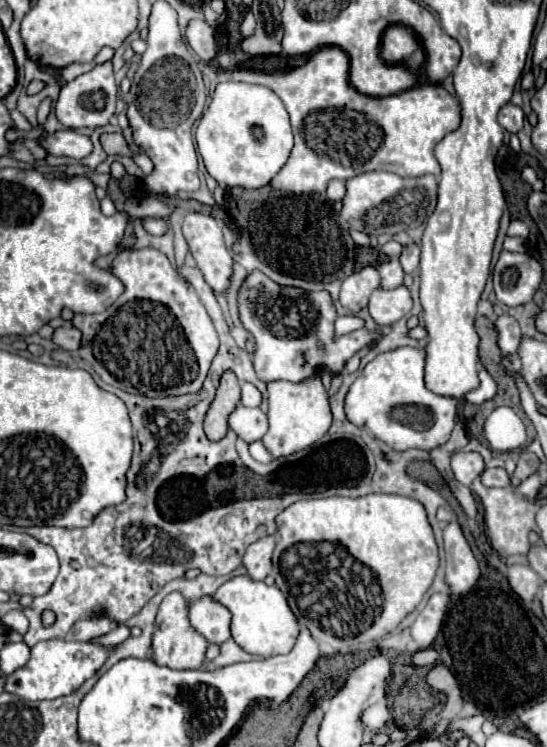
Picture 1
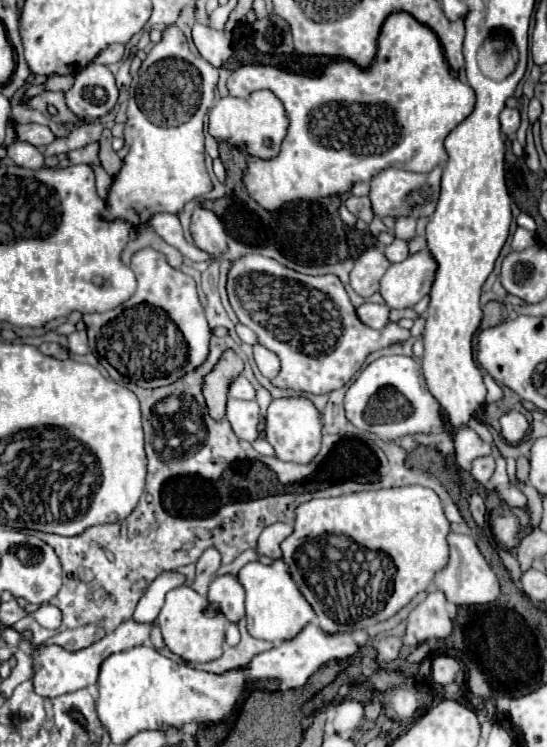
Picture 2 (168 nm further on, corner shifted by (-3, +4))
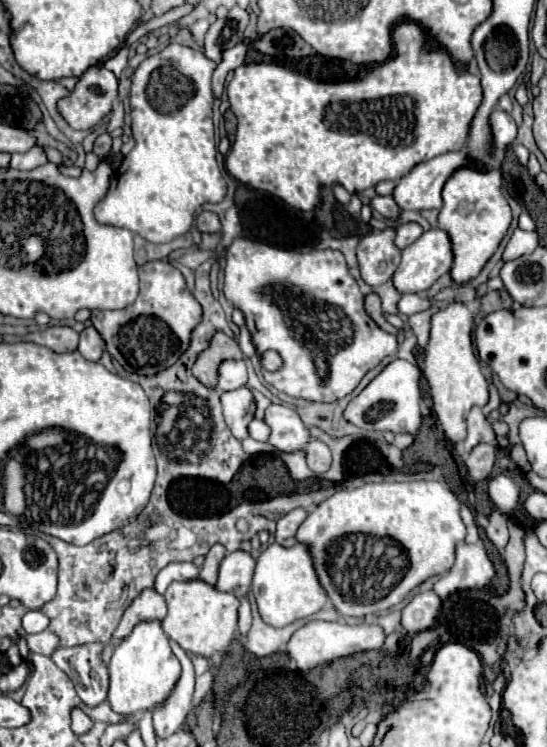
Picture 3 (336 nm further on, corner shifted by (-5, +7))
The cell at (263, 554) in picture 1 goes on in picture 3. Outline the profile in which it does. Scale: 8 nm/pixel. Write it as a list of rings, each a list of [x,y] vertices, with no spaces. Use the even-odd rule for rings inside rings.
[[[294,508],[286,516],[282,516],[278,520],[278,528],[276,528],[276,542],[282,546],[294,546],[296,544],[296,530],[304,522],[306,516],[308,516],[308,512],[304,508]]]

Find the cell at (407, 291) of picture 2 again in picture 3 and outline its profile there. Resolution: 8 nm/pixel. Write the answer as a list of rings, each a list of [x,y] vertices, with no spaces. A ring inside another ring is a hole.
[[[440,228],[426,230],[414,244],[402,250],[402,262],[392,280],[400,292],[428,290],[452,266],[450,238]]]

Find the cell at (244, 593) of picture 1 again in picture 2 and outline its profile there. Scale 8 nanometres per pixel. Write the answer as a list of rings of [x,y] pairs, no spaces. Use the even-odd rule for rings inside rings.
[[[276,559],[272,565],[262,565],[260,561],[248,563],[240,569],[236,579],[240,579],[240,585],[246,591],[246,627],[252,637],[282,643],[284,639],[294,639],[310,621],[314,621],[316,615],[312,607],[302,597],[282,559]]]

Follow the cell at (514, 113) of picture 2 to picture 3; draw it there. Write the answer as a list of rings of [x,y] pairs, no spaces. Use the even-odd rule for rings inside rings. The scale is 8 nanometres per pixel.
[[[494,110],[490,114],[490,130],[492,130],[492,148],[506,150],[514,138],[516,138],[516,122],[514,118],[504,110]]]

